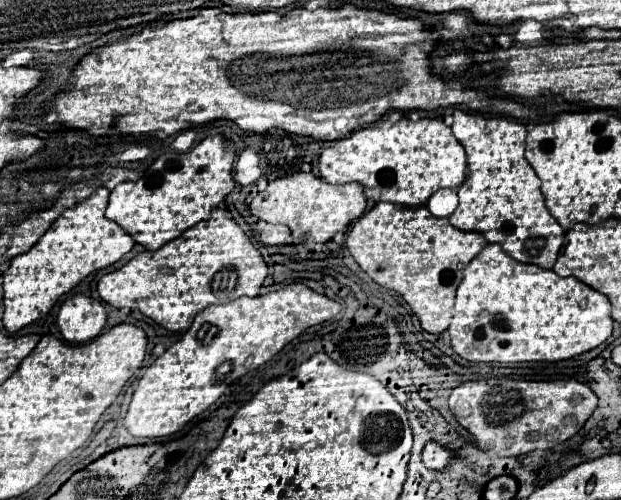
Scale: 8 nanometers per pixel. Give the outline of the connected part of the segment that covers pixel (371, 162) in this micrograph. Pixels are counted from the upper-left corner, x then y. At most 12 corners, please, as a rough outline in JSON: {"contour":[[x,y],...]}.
{"contour":[[442,119],[376,121],[334,141],[328,183],[420,207],[464,183]]}

